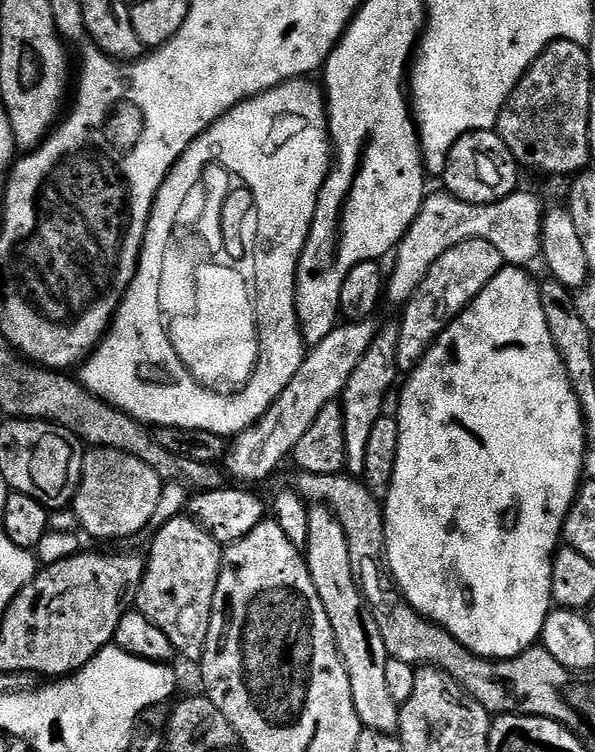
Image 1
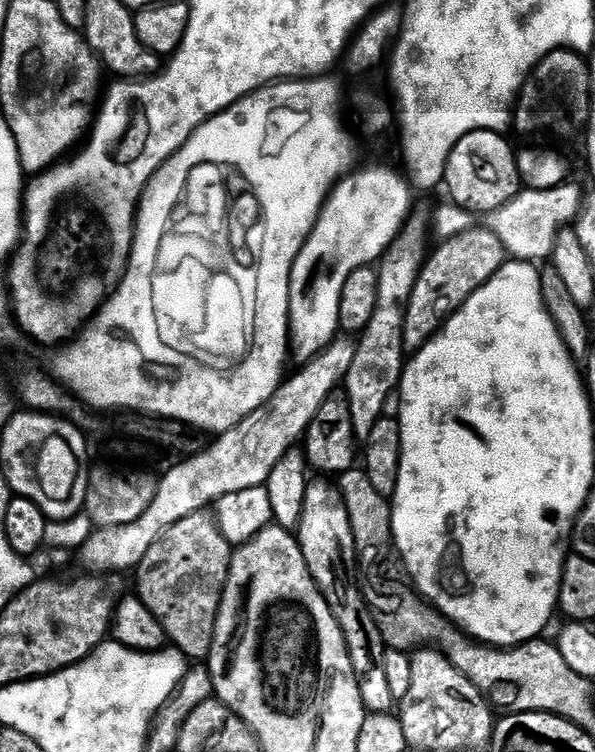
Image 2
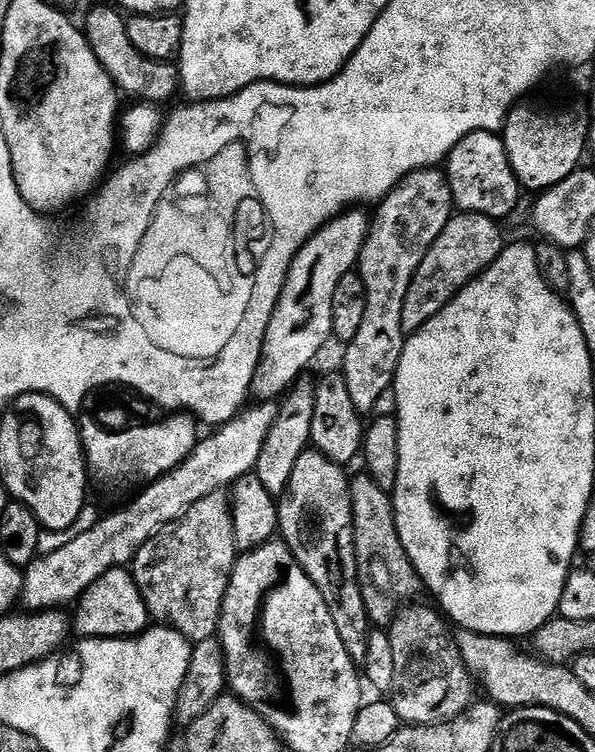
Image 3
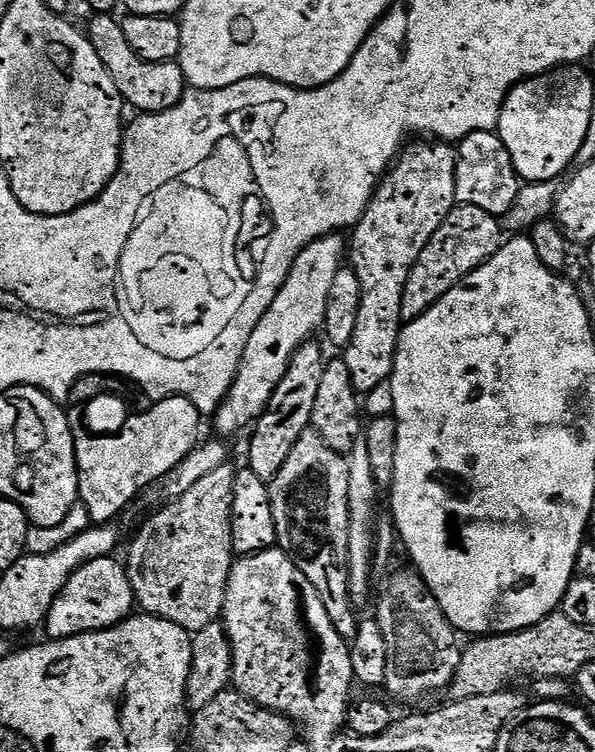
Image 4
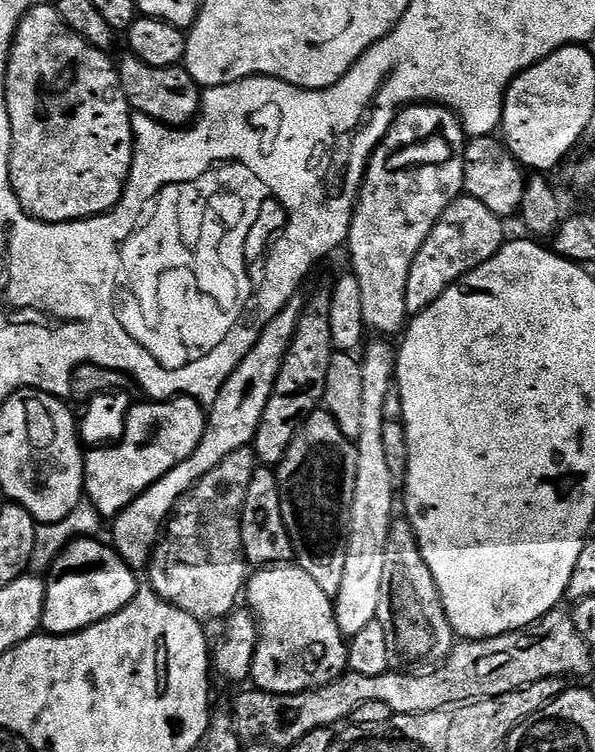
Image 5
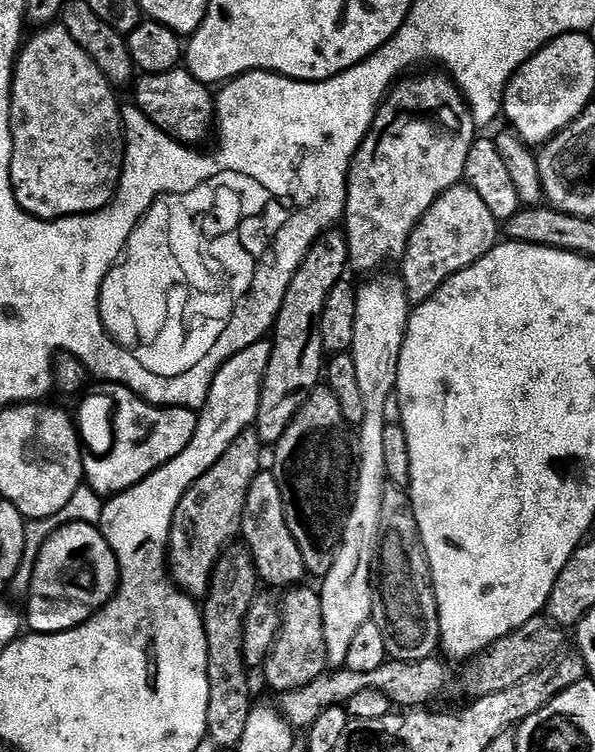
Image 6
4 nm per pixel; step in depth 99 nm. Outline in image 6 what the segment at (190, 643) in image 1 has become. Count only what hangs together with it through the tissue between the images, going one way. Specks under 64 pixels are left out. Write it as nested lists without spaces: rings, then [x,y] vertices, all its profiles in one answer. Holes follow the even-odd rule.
[[[255,429],[243,432],[230,444],[226,454],[190,488],[178,506],[168,543],[168,567],[177,588],[184,589],[193,598],[208,595],[216,564],[241,535],[249,488],[262,470],[262,451],[264,445]],[[216,504],[220,504],[220,508],[232,508],[232,512],[220,516]]]

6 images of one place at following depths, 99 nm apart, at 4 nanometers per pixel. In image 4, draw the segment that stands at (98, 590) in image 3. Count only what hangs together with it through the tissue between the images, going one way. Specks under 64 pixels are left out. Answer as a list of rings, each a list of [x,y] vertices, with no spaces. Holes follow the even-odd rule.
[[[102,557],[83,564],[79,570],[68,577],[67,586],[58,594],[58,598],[52,603],[52,608],[46,617],[46,629],[48,636],[54,640],[65,640],[68,636],[81,636],[87,632],[100,632],[103,628],[113,628],[115,624],[133,615],[137,607],[136,594],[132,589],[132,582],[128,577],[128,569],[116,558]]]

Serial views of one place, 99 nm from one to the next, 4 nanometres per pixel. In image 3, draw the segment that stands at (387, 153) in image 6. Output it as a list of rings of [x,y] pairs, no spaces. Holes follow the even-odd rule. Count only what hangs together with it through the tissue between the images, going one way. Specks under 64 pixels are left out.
[[[440,170],[412,172],[389,196],[379,201],[378,208],[380,208],[380,217],[377,220],[375,217],[371,225],[368,243],[364,246],[364,253],[360,256],[358,265],[358,271],[364,277],[364,285],[368,290],[368,310],[362,322],[362,330],[358,330],[358,334],[347,345],[348,353],[344,356],[344,368],[342,367],[342,375],[350,386],[350,398],[354,398],[354,406],[364,418],[371,417],[377,411],[375,408],[379,406],[380,399],[387,392],[389,395],[390,389],[396,383],[396,371],[404,353],[406,339],[402,322],[402,312],[406,310],[406,298],[410,294],[416,272],[422,266],[426,254],[432,249],[434,242],[438,242],[442,230],[446,230],[454,215],[454,201],[448,185],[448,177]]]

